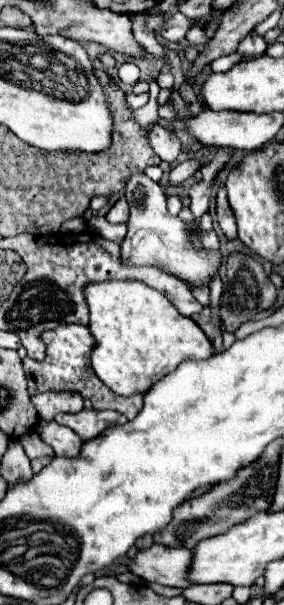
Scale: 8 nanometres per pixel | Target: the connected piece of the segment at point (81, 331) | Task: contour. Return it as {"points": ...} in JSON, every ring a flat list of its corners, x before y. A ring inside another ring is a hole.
{"points":[[62,324,56,330,48,330,42,334,42,342,46,344,46,358,42,362,38,360,22,360,26,378,28,378,28,394,40,394,48,390,68,390,68,392,78,392,82,398,92,400,96,410,116,410,124,414,128,420,134,420,138,412,142,410,142,396,118,396,114,394,104,382,94,374,90,368,90,352,94,350,94,338,90,336,88,326,78,326,78,324]]}

